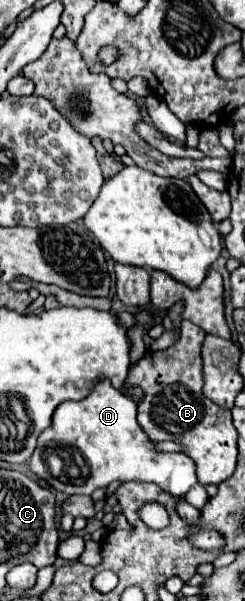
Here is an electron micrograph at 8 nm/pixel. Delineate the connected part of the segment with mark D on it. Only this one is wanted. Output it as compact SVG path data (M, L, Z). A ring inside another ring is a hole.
M103 379L95 385L95 391L83 401L67 401L61 403L55 409L51 425L41 433L39 447L35 449L31 463L31 471L45 479L53 489L65 493L65 495L91 495L95 489L107 489L111 483L129 483L129 481L143 481L143 483L155 483L163 491L171 495L185 495L195 483L195 463L189 459L185 453L175 451L175 453L159 453L155 451L155 441L147 437L147 433L139 427L137 421L137 405L135 401L117 391L109 379ZM49 443L59 443L59 445L71 445L79 449L83 455L87 467L89 467L89 477L85 479L83 485L67 485L61 483L59 479L51 477L43 453Z

